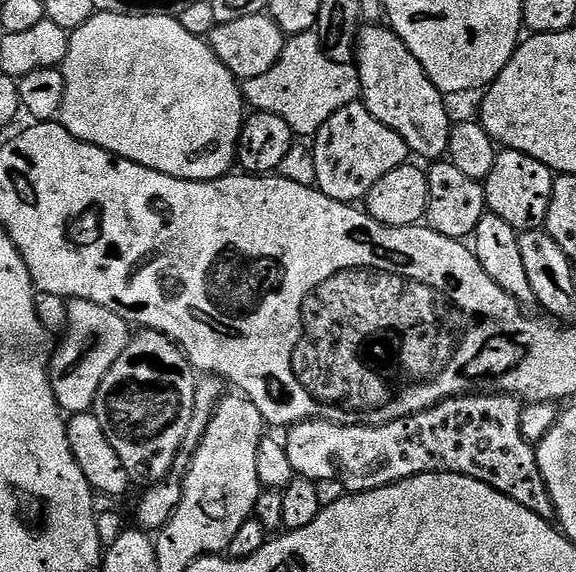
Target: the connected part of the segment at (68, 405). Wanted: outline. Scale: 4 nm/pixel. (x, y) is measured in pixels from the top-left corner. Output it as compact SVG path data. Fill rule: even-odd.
M87 299L69 301L67 327L49 362L49 382L61 410L69 415L92 410L99 383L103 383L107 371L115 367L115 359L123 355L130 340L129 322L115 315L115 311L107 311L107 307L99 307L99 303Z

